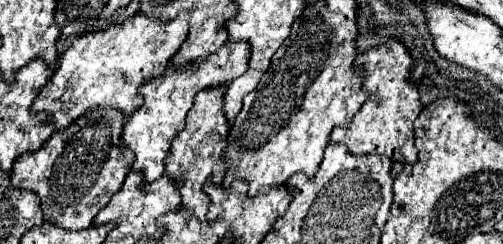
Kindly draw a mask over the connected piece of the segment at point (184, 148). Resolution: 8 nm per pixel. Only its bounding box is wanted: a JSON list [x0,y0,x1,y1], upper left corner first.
[165,89,229,221]

